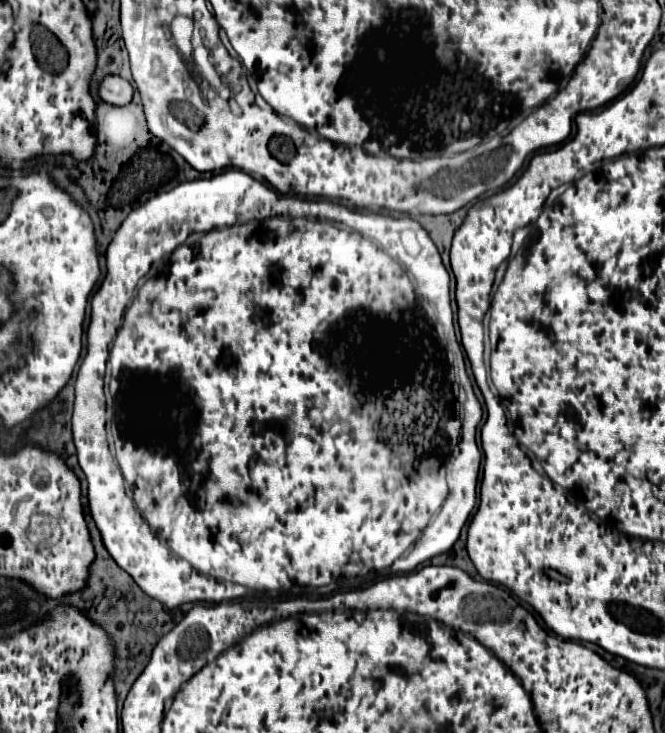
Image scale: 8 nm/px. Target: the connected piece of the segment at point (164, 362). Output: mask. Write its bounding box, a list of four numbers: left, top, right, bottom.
[72,169,482,608]

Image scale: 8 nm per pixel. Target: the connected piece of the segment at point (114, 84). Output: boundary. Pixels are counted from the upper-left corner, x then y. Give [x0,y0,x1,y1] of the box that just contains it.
[98,76,132,106]

